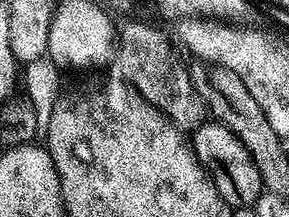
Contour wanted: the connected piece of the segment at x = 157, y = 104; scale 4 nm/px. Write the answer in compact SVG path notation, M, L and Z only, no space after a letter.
M129 21L125 26L121 25L116 34L115 65L121 68L120 76L135 91L139 91L139 95L143 95L147 103L151 103L163 116L169 117L178 129L192 131L205 124L207 110L191 83L186 62L177 58L171 37L170 41L163 30L156 29L145 21Z

